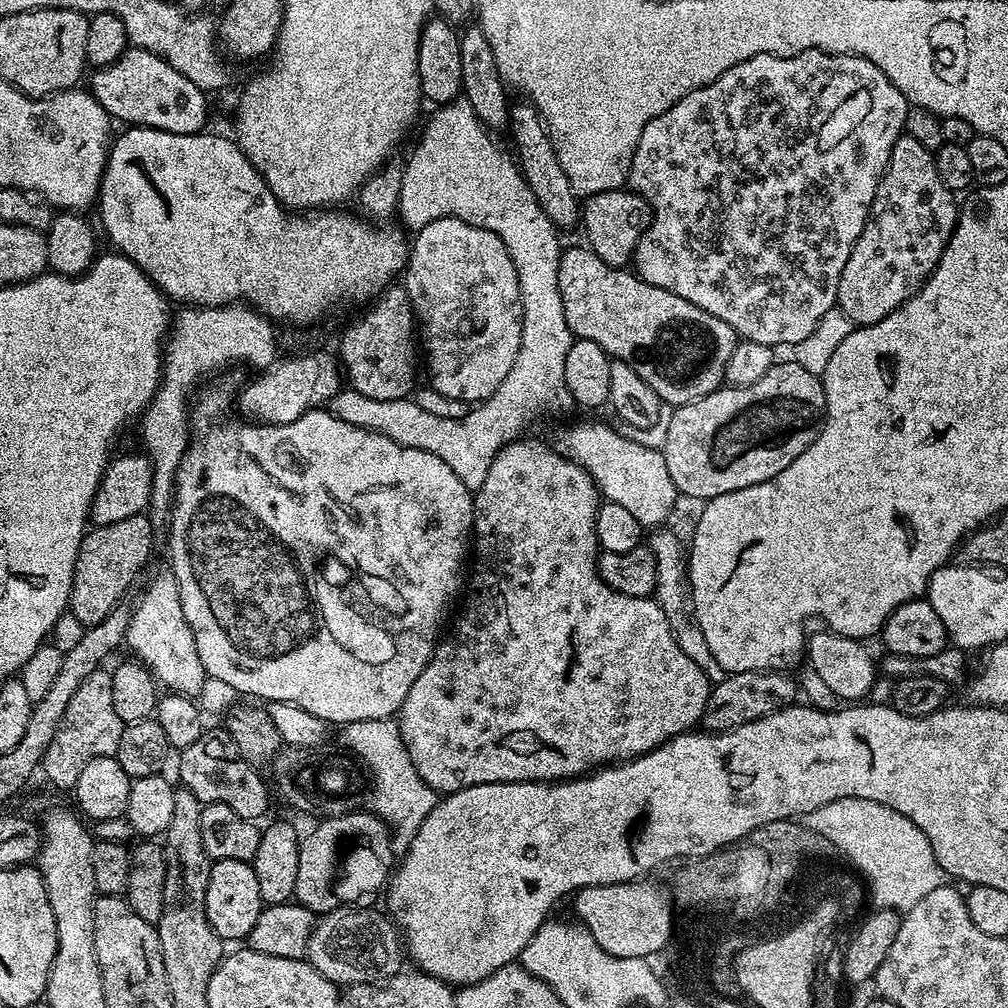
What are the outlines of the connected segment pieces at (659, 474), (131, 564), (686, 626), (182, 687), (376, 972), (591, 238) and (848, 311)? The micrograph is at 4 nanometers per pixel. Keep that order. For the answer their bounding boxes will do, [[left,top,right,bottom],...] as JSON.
[[560,420,678,526],[68,515,154,624],[646,526,726,681],[126,570,238,717],[308,906,406,986],[582,188,652,268],[836,134,957,325]]

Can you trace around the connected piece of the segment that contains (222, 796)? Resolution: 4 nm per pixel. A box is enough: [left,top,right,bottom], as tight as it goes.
[179,726,269,821]

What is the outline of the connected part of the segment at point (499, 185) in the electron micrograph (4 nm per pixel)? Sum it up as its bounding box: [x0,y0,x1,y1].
[330,98,574,490]

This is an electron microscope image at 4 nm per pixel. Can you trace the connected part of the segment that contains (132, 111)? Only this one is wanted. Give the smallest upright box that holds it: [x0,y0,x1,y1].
[91,47,209,136]

